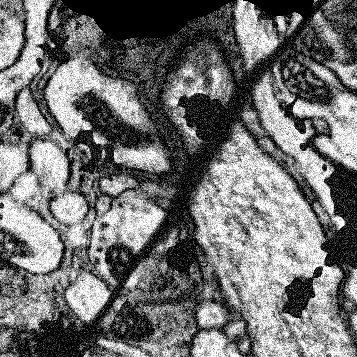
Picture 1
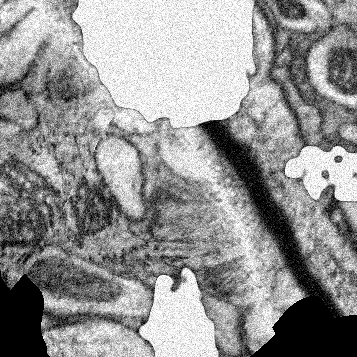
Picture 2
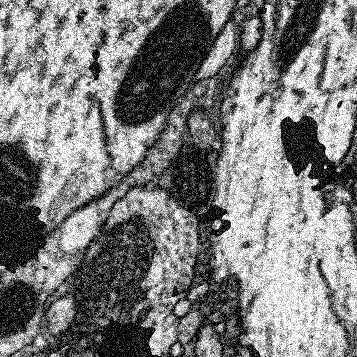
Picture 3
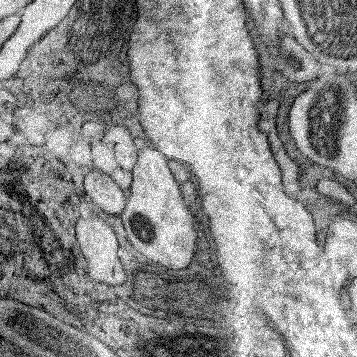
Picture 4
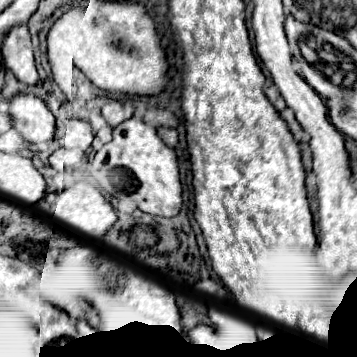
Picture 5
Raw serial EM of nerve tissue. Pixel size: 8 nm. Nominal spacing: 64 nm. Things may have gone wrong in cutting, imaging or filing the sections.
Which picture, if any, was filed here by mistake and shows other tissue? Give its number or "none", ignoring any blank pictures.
3

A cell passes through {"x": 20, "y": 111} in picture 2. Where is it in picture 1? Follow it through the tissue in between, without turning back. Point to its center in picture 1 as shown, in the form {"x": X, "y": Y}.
{"x": 47, "y": 158}

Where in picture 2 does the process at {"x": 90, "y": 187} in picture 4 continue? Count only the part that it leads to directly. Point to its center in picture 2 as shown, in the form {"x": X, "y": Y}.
{"x": 134, "y": 119}

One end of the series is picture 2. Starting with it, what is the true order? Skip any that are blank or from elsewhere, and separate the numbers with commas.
2, 4, 5, 1

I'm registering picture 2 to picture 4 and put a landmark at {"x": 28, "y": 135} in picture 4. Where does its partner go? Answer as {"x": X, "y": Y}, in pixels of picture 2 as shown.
{"x": 24, "y": 121}

